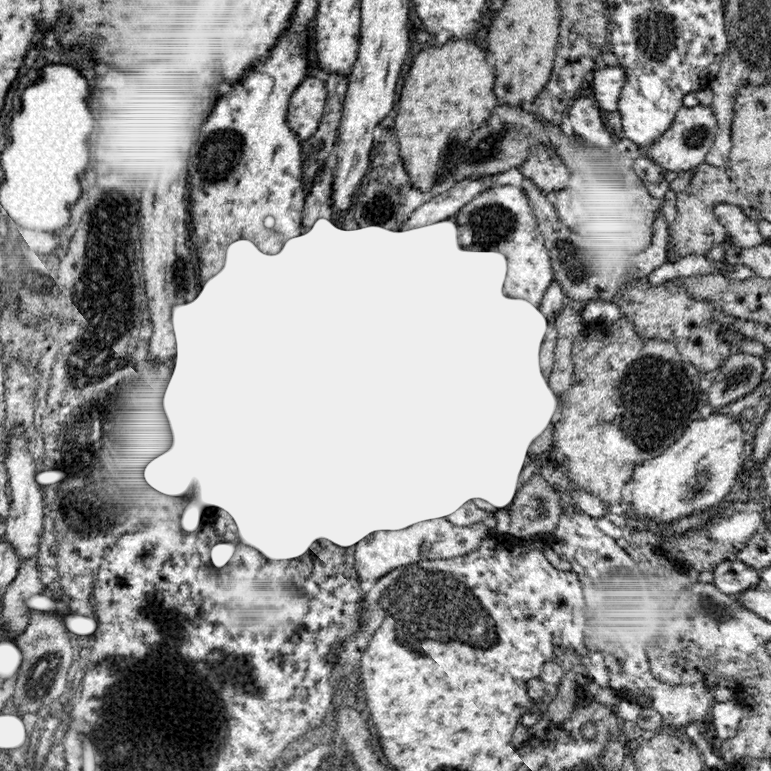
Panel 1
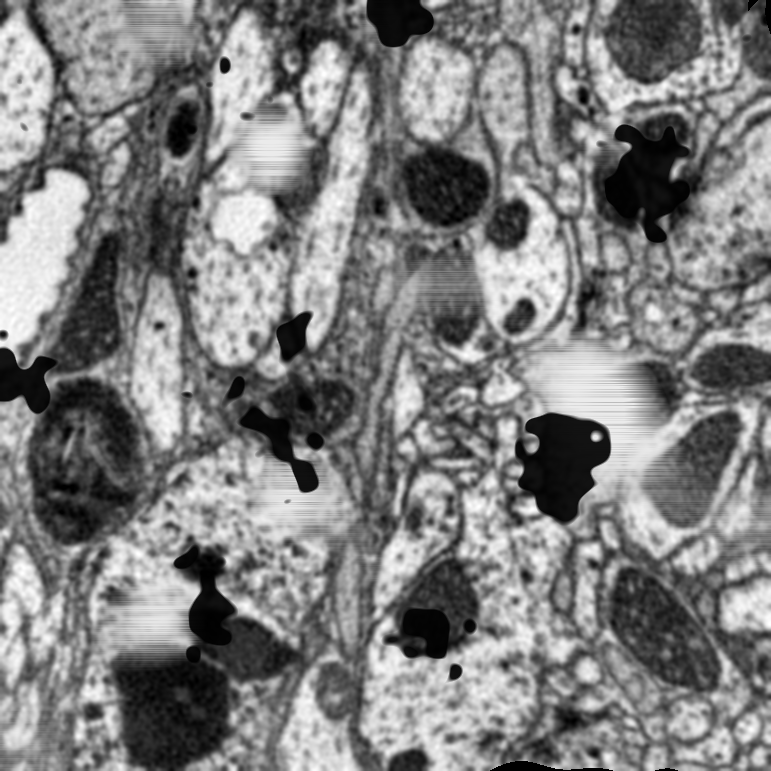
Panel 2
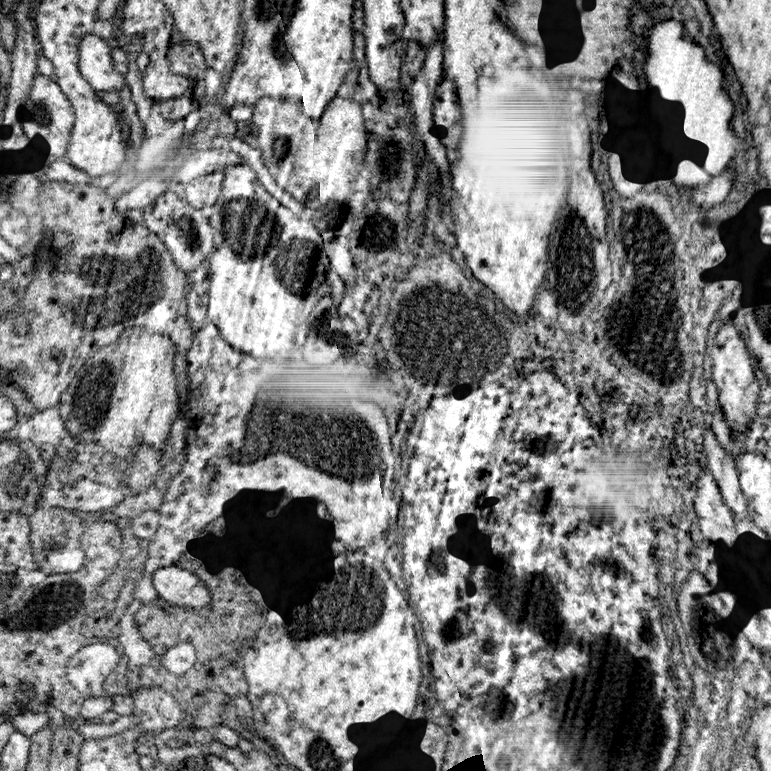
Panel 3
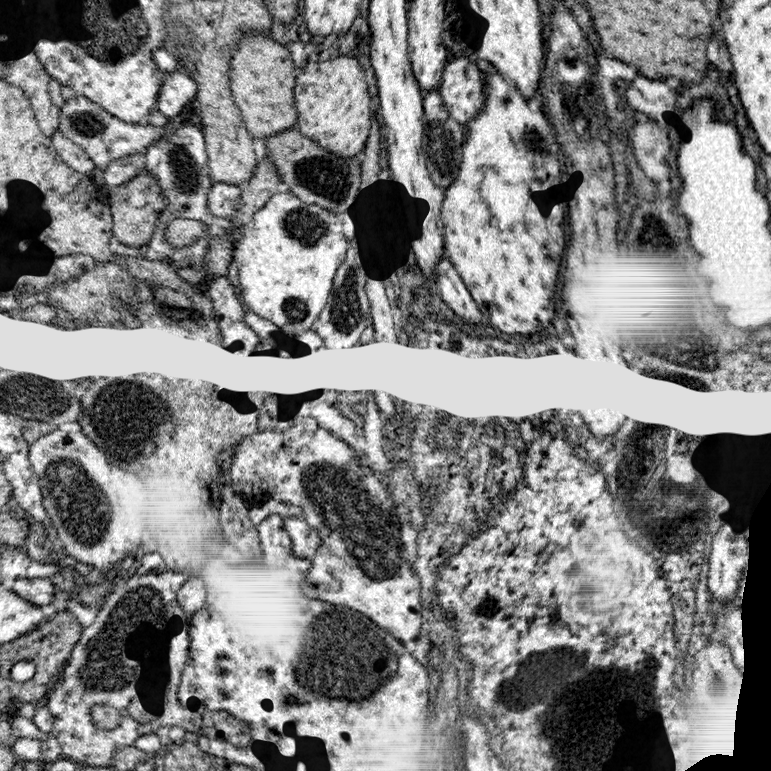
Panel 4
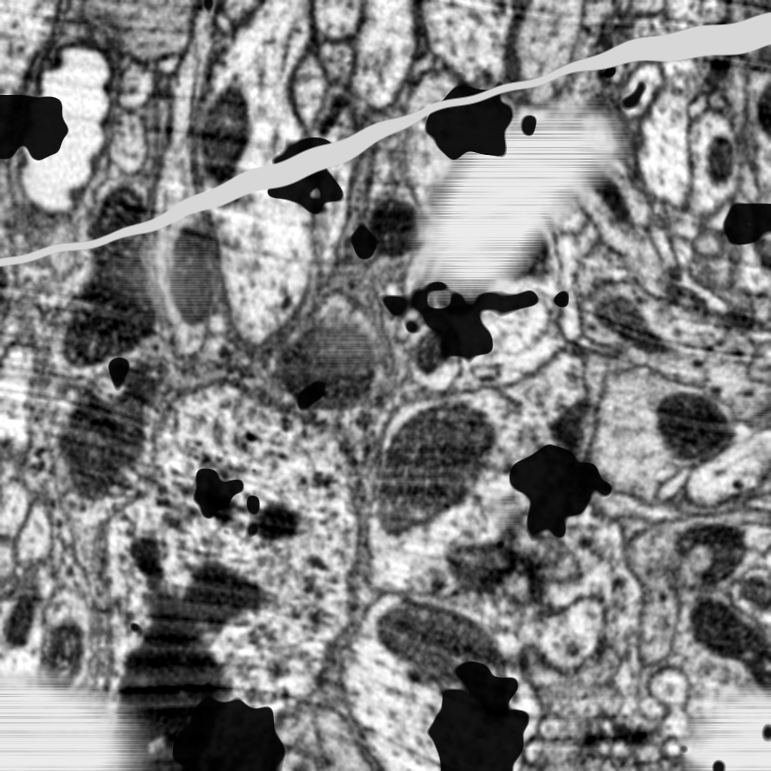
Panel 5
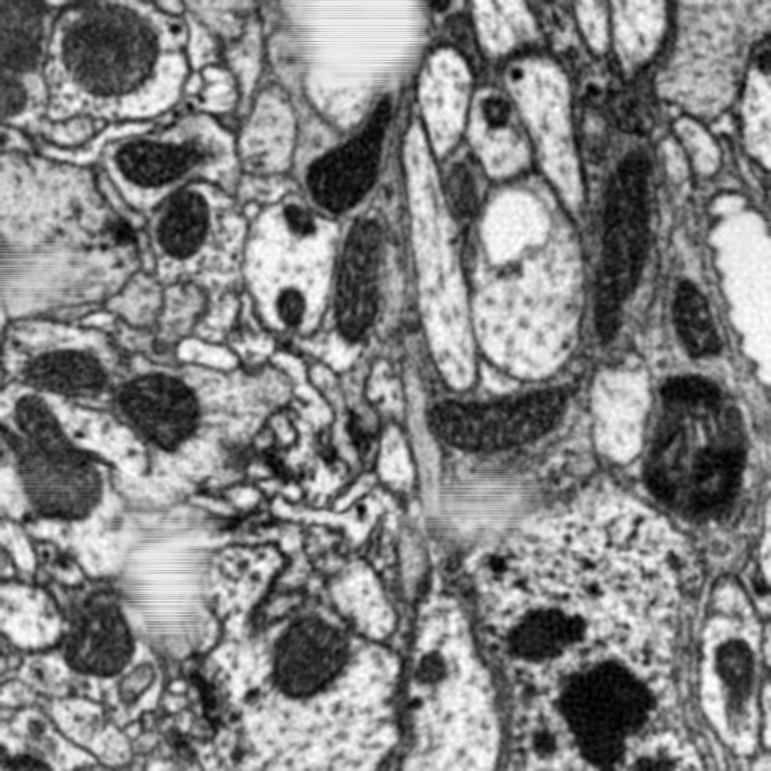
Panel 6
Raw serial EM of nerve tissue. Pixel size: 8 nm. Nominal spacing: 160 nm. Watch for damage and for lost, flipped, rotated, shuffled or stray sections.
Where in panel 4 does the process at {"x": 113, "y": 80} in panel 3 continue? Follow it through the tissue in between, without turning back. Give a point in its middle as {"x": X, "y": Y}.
{"x": 179, "y": 87}

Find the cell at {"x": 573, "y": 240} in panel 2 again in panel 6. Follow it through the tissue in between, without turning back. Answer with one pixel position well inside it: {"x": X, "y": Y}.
{"x": 253, "y": 344}

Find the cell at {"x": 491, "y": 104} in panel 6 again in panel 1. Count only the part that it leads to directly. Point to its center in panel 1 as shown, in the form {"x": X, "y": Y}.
{"x": 307, "y": 104}

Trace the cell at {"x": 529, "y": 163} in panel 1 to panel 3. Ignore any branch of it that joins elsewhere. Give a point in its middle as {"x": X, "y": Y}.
{"x": 203, "y": 190}

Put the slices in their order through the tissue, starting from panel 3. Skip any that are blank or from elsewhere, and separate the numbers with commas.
3, 5, 1, 4, 2, 6

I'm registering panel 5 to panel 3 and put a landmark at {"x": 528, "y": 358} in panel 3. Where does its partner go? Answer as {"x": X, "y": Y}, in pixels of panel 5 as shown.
{"x": 239, "y": 364}

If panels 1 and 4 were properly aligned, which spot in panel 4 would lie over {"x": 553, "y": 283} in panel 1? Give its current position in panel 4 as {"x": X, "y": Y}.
{"x": 233, "y": 278}

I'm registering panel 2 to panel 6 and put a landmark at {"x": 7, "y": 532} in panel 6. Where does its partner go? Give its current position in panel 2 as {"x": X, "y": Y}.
{"x": 728, "y": 538}

